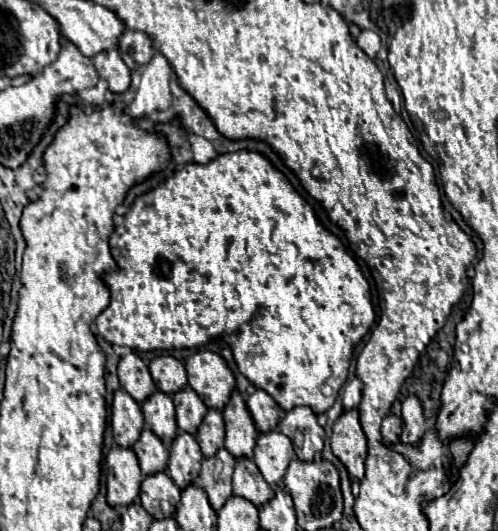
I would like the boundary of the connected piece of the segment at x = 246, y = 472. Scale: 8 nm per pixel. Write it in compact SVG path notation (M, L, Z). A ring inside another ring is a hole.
M238 459L234 477L232 477L234 495L244 495L244 499L252 499L256 507L262 507L272 499L272 487L260 475L256 463L252 459Z

